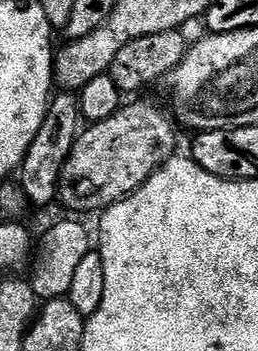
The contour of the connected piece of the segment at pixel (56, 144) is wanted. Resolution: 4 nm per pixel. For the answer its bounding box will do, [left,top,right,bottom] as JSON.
[20,90,82,205]

